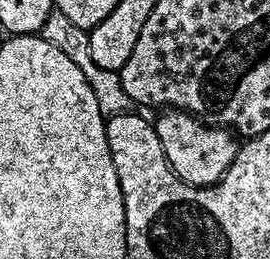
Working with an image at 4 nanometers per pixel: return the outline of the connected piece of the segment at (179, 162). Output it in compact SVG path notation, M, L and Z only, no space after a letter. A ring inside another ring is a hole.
M164 110L157 116L160 117L155 117L154 123L158 142L162 142L164 156L180 179L194 188L215 186L223 180L238 151L237 137L229 129L205 124L188 112L179 110Z

